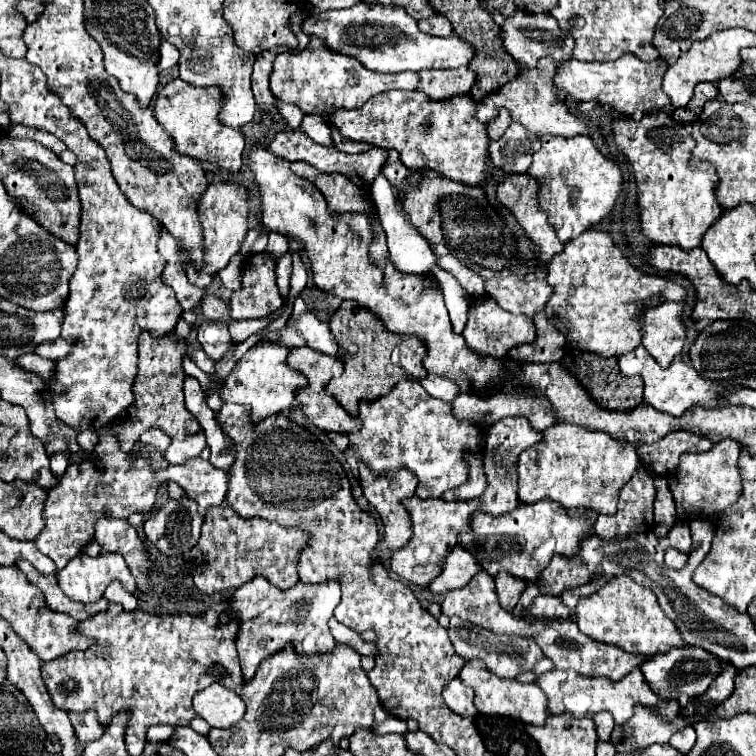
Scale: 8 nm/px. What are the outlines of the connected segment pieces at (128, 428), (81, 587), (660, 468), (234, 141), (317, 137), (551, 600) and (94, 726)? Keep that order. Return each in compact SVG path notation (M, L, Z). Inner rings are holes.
M149 332L141 334L141 338L139 338L139 374L137 374L137 382L133 386L135 402L133 402L133 406L127 408L125 422L121 424L123 428L119 428L121 430L119 444L123 450L131 450L135 446L139 434L149 428L159 428L169 438L177 438L177 440L185 440L187 436L193 436L201 430L199 422L185 408L185 402L183 402L185 372L181 368L181 360L183 360L185 350L187 350L187 344L173 340L173 332L161 340L153 338ZM129 432L135 432L135 438L127 438Z
M83 552L57 572L61 590L75 602L95 602L103 598L103 592L111 580L121 580L129 592L135 590L135 578L125 560L119 554L109 552L95 558Z
M679 430L679 432L669 432L657 444L639 444L635 450L649 472L667 474L677 468L679 456L683 452L705 452L711 450L711 446L713 442L709 442L709 438Z
M177 78L159 92L155 100L155 118L165 128L165 132L175 140L175 150L179 154L237 172L243 164L241 156L245 150L245 138L241 128L229 128L219 122L219 112L223 104L225 94L217 86L197 88Z
M303 116L303 122L301 122L301 130L313 138L315 142L323 144L323 146L333 146L331 138L329 138L329 124L325 124L325 118L323 116Z
M541 594L535 598L533 606L531 608L525 608L523 614L530 619L541 618L541 620L551 620L551 618L571 618L571 610L563 604L563 600L559 596L547 596L547 594Z
M83 712L83 714L69 714L69 720L73 724L73 732L79 746L85 746L87 742L99 740L105 732L105 726L99 722L95 712Z

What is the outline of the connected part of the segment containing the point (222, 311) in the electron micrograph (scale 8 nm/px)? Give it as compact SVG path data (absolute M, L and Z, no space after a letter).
M207 294L207 296L201 300L199 312L201 312L201 316L207 318L207 320L227 320L227 316L229 316L227 304L225 304L221 298L211 296L211 294Z

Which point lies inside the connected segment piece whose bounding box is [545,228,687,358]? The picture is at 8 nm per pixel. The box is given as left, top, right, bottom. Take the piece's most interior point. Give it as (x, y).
(597, 292)

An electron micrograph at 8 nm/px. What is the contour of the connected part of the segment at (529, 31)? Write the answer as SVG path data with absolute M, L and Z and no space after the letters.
M517 10L513 16L503 18L501 38L503 38L509 54L513 54L513 58L517 62L521 62L529 68L537 68L537 62L543 56L551 56L555 62L565 62L565 60L573 58L575 40L569 38L569 34L565 34L559 28L557 20L551 14L529 14L525 10Z

